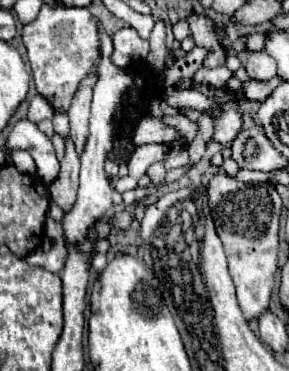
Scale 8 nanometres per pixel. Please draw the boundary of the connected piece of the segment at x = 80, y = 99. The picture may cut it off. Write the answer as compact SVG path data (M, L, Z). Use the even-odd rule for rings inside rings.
M97 71L83 79L79 91L75 93L75 99L71 103L71 109L69 109L69 123L71 123L71 139L75 143L75 151L79 151L79 155L83 153L83 147L85 147L85 141L87 141L87 123L89 123L89 105L91 105L91 91L93 91L93 85L97 81Z

